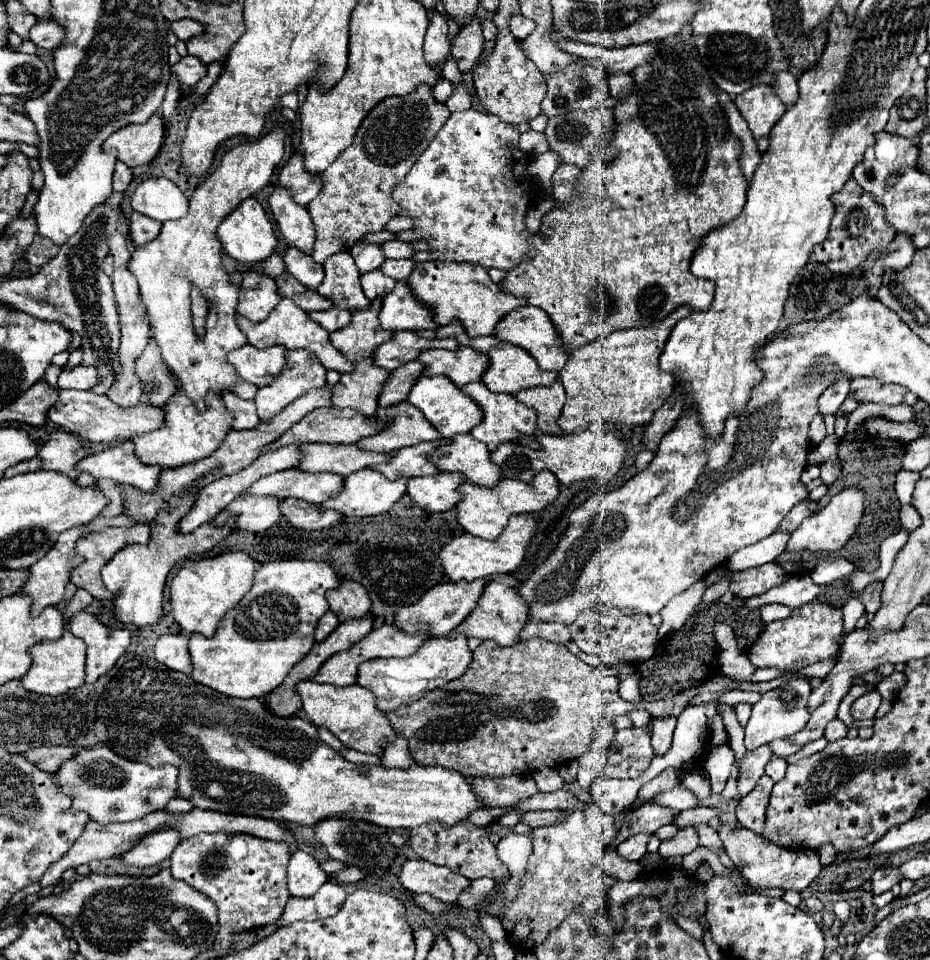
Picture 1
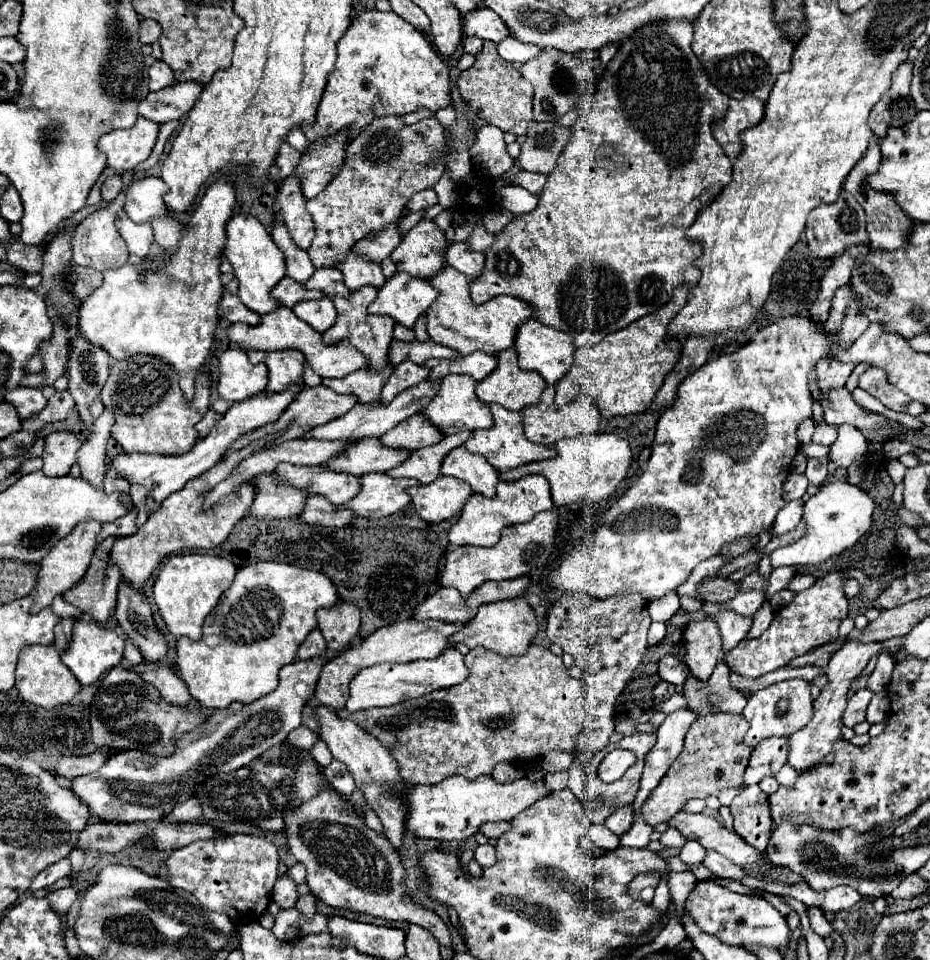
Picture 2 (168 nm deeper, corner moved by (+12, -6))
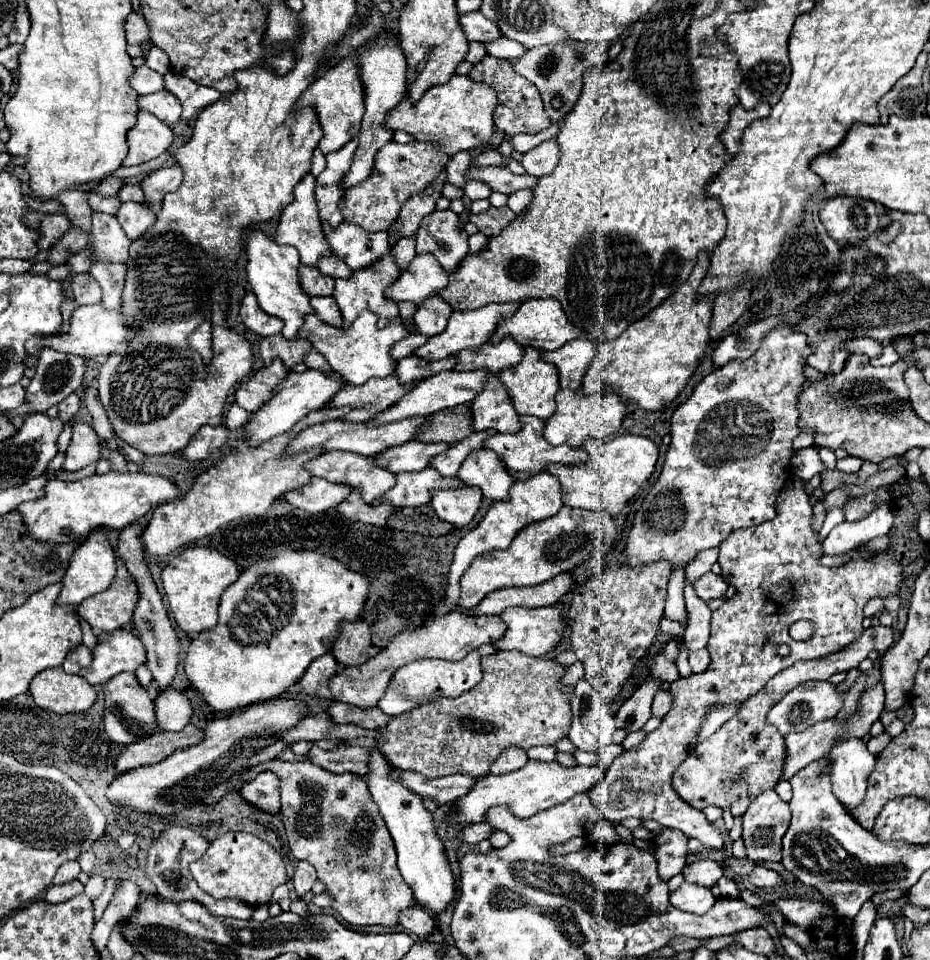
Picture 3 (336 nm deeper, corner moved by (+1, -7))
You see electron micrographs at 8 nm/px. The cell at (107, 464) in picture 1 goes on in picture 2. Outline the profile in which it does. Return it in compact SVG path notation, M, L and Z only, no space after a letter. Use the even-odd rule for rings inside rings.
M290 385L288 389L280 391L280 393L272 393L268 395L266 391L254 397L248 397L244 401L236 401L228 413L218 421L218 425L212 429L212 433L206 439L198 439L196 445L182 455L152 455L152 453L132 453L132 455L118 455L112 459L112 467L122 475L128 477L130 483L140 483L146 487L148 495L154 501L164 501L170 493L180 491L190 479L200 477L202 473L206 473L208 469L212 469L216 463L220 463L226 455L226 451L232 447L232 443L236 439L240 439L242 435L256 431L264 425L270 425L274 421L278 421L278 417L284 413L284 409L294 401L294 397L304 389L304 385Z

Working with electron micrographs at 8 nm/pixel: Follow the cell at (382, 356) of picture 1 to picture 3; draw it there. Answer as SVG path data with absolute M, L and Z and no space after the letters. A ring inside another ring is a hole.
M489 304L489 306L483 306L479 310L455 310L449 318L449 324L447 328L435 336L435 338L429 338L423 346L419 346L413 354L423 358L423 360L443 360L447 356L453 356L465 348L477 348L481 344L485 344L489 340L489 334L493 334L493 330L497 328L497 324L501 322L501 318L505 318L507 314L511 314L519 304Z

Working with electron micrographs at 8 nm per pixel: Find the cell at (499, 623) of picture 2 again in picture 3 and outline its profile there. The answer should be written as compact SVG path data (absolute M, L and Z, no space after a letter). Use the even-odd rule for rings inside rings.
M543 606L543 608L507 608L501 614L501 620L507 624L507 630L501 640L493 646L497 650L519 650L527 656L545 656L551 652L563 636L563 618L557 606Z

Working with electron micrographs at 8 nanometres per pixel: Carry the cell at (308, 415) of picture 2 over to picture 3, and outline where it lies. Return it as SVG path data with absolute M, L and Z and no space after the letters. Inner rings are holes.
M391 374L387 378L371 378L361 386L345 384L327 402L325 408L349 406L351 410L349 410L349 414L343 416L343 420L361 422L361 420L369 420L369 418L377 416L381 410L393 406L399 398L403 398L403 394L407 394L409 388L413 388L413 384L401 386L399 380L395 378L395 374Z

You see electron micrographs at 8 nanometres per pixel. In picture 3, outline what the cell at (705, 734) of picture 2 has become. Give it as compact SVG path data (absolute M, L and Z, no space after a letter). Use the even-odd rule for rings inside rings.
M871 626L867 628L855 642L845 646L843 650L815 658L815 660L805 660L805 662L795 662L795 666L779 672L759 694L753 694L747 698L747 702L741 706L737 716L733 716L729 722L725 722L713 736L707 740L699 742L687 760L675 770L671 784L673 790L693 808L703 810L705 806L719 806L723 810L731 808L733 816L745 814L749 804L769 788L775 788L775 784L781 780L783 772L783 758L785 758L785 740L783 736L767 724L765 716L783 694L793 690L797 684L805 680L829 680L835 672L847 672L851 668L857 668L869 652L887 652L895 644L893 638L893 628L891 626Z

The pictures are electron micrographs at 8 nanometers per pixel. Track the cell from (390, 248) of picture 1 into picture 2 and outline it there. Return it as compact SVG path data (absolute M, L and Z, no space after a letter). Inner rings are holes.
M422 219L416 227L410 229L410 233L406 233L390 257L398 271L420 279L430 279L446 267L448 247L450 243L434 219Z

